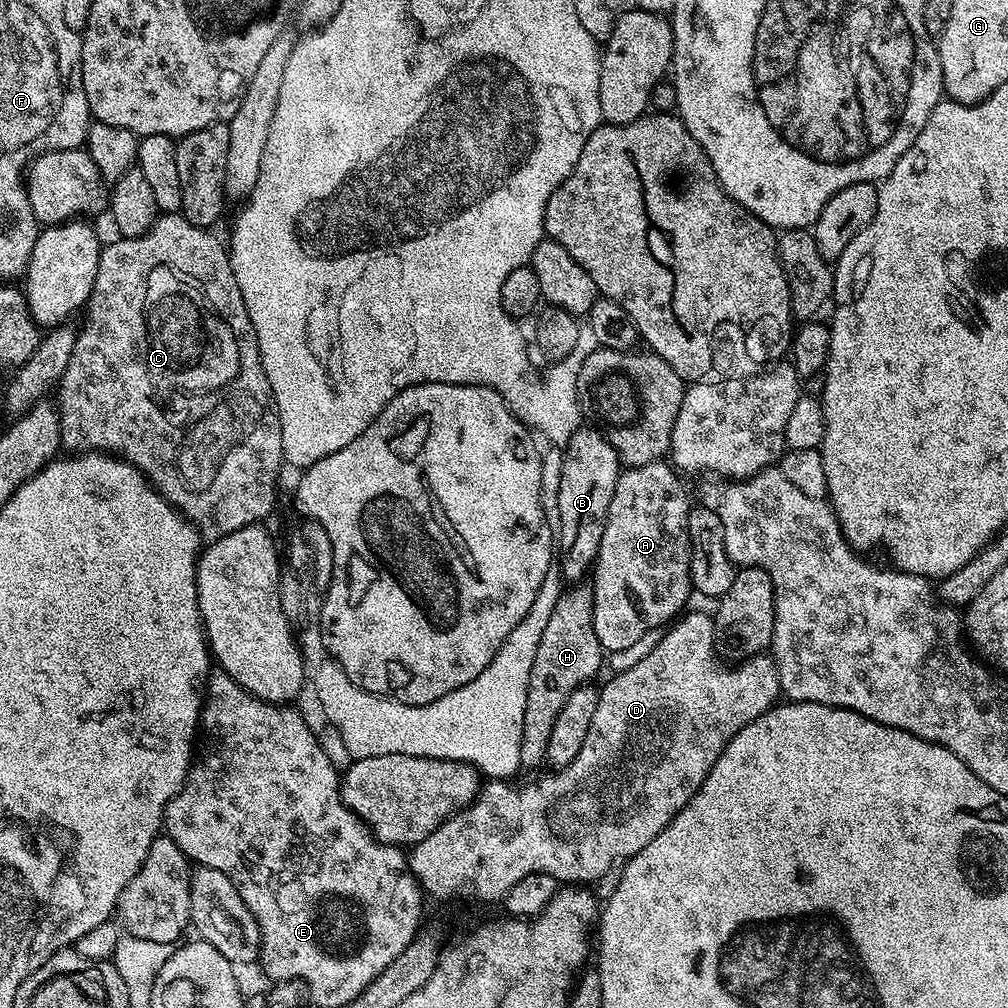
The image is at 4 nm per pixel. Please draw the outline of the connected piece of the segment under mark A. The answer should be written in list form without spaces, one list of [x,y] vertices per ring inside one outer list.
[[[655,460],[646,466],[625,467],[614,486],[610,514],[590,576],[594,634],[598,634],[605,653],[624,652],[647,632],[663,629],[685,611],[684,603],[688,595],[693,595],[688,533],[690,501],[679,479],[683,480],[671,463]]]

